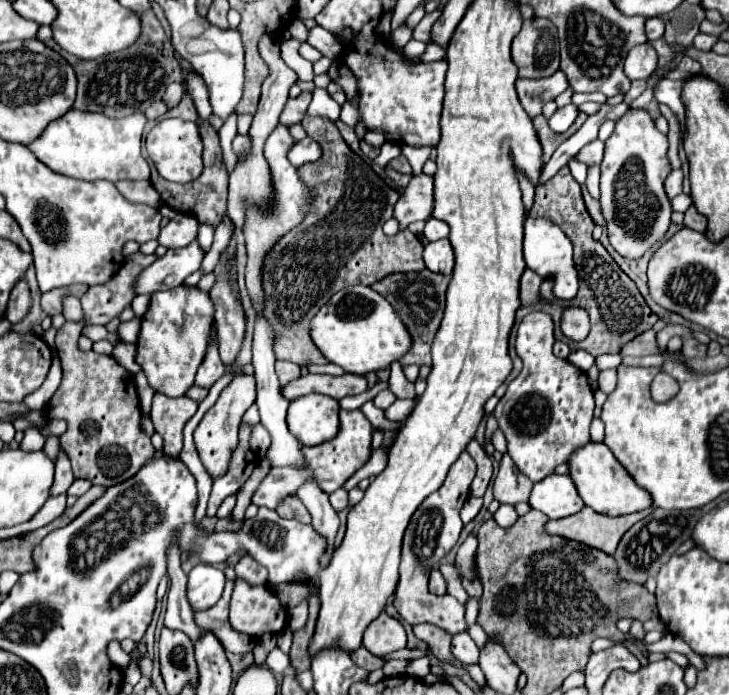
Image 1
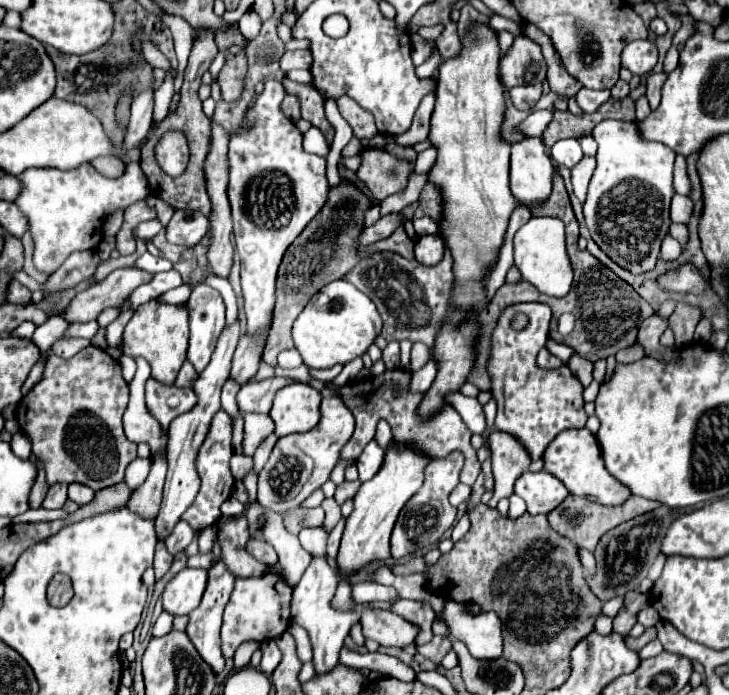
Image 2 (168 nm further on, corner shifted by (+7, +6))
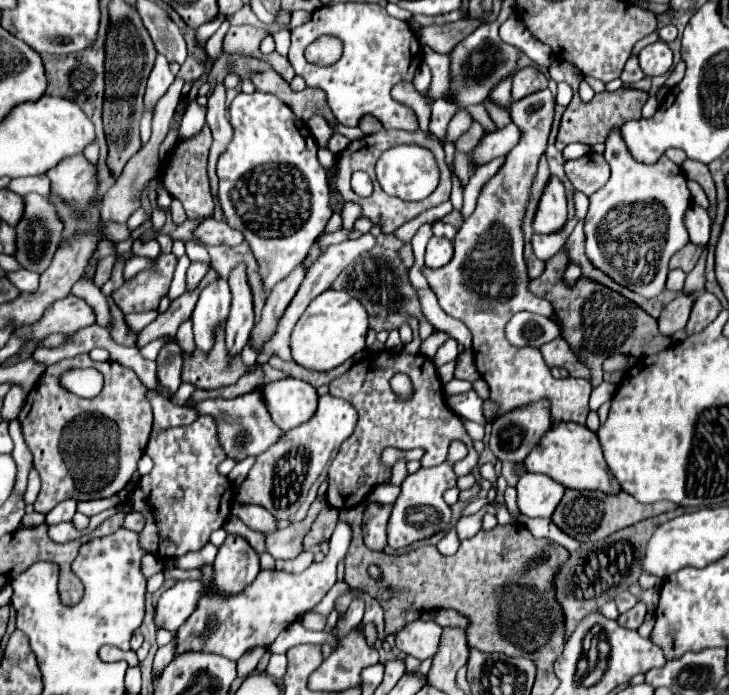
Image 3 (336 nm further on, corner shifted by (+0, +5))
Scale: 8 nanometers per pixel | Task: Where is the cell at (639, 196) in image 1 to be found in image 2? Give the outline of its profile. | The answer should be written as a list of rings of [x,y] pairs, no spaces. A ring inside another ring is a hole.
[[[616,119],[600,121],[594,127],[592,137],[598,143],[598,153],[596,153],[598,167],[594,171],[586,201],[582,205],[586,227],[590,231],[590,237],[596,241],[596,245],[614,263],[618,263],[622,269],[634,275],[644,275],[656,267],[662,239],[666,237],[670,227],[670,201],[676,193],[672,187],[672,165],[674,165],[676,153],[662,143],[642,141],[642,135],[638,135],[636,123],[626,123]]]

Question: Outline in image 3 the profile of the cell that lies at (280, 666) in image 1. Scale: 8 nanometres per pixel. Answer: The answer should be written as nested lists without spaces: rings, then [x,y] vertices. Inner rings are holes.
[[[273,654],[269,660],[269,666],[267,666],[267,674],[273,678],[283,678],[285,668],[287,668],[287,656],[285,654]]]

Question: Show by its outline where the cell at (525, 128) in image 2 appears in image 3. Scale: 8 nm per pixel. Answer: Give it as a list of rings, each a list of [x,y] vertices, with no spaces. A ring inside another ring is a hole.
[[[511,122],[505,128],[499,128],[481,140],[481,144],[473,152],[473,162],[481,166],[493,158],[505,156],[519,140],[521,140],[521,130],[517,128],[517,124]]]

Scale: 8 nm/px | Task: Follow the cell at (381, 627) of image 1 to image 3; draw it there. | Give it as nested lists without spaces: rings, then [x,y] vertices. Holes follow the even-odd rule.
[[[417,618],[405,624],[405,628],[401,628],[399,632],[395,632],[395,644],[401,652],[425,660],[431,658],[433,652],[437,652],[439,636],[441,636],[441,626],[437,622]]]

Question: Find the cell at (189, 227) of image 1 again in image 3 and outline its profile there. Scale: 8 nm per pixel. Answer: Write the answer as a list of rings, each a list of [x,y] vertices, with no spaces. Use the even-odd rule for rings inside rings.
[[[205,218],[195,230],[193,230],[193,238],[205,246],[211,244],[229,244],[235,246],[243,240],[241,232],[237,232],[235,228],[231,228],[227,222],[223,220],[215,220],[215,218]]]

